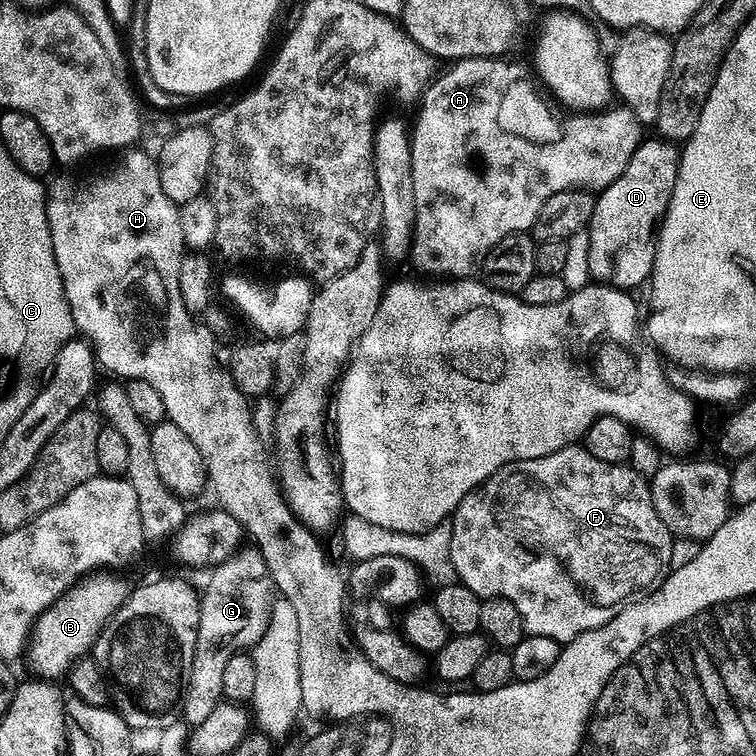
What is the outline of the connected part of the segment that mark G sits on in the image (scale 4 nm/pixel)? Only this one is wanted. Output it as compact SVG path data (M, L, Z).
M241 549L231 559L215 565L200 596L200 621L196 631L194 662L190 662L190 682L184 691L182 719L189 726L198 726L222 702L222 678L226 662L234 654L255 648L266 634L270 618L274 585L266 562L259 550Z

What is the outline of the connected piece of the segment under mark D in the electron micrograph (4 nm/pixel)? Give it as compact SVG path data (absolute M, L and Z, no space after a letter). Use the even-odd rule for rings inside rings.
M663 138L641 140L634 158L610 187L596 196L592 221L587 226L592 280L621 290L633 290L652 275L656 262L658 225L678 178L681 149Z

